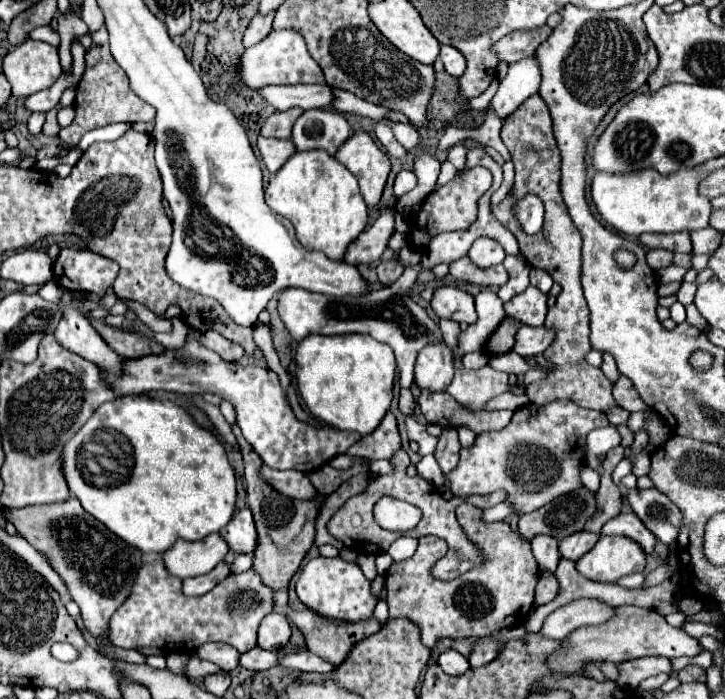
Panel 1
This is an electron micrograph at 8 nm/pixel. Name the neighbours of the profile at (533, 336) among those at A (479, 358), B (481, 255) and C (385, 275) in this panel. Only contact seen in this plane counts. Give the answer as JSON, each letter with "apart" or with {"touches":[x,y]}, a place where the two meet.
{"A":"apart","B":"apart","C":"apart"}

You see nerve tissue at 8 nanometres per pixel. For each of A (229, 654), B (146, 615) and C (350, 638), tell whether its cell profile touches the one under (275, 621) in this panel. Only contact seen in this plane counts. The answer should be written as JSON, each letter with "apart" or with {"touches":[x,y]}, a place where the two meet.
{"A":"apart","B":{"touches":[260,624]},"C":{"touches":[287,617]}}

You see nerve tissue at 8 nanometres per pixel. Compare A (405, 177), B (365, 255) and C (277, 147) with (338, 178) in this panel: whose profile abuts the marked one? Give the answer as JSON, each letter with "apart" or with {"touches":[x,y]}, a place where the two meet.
{"A":"apart","B":{"touches":[352,241]},"C":{"touches":[283,163]}}

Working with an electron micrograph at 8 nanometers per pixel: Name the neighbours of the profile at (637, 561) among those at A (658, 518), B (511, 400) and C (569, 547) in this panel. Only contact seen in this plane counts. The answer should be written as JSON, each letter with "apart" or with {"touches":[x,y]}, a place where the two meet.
{"A":"apart","B":"apart","C":{"touches":[589,549]}}

